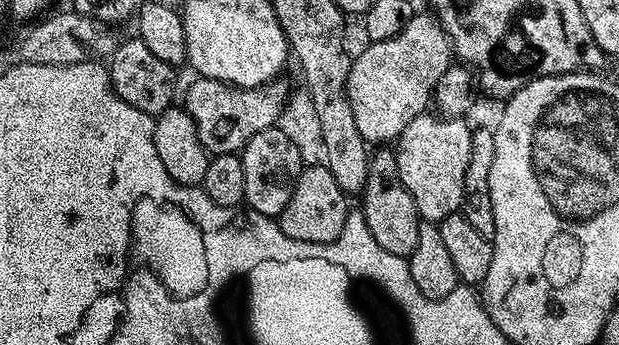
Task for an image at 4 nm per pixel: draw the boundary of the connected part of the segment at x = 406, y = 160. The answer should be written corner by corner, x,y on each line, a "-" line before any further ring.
424,114
413,118
413,122
409,122
409,126
405,126
405,130
399,135
399,139
393,148
395,154
395,169
399,172
399,177
405,186
405,190
409,190
409,194
413,198
413,206
417,206
420,221
423,222
438,222
445,219
449,214
460,211
460,209
464,207
463,200
465,201
465,193
463,190
463,171
467,169
467,163
469,162
469,146
471,145
471,134
473,131
472,125
469,126
466,124
468,122
466,119
448,118
442,114
431,115
432,114

